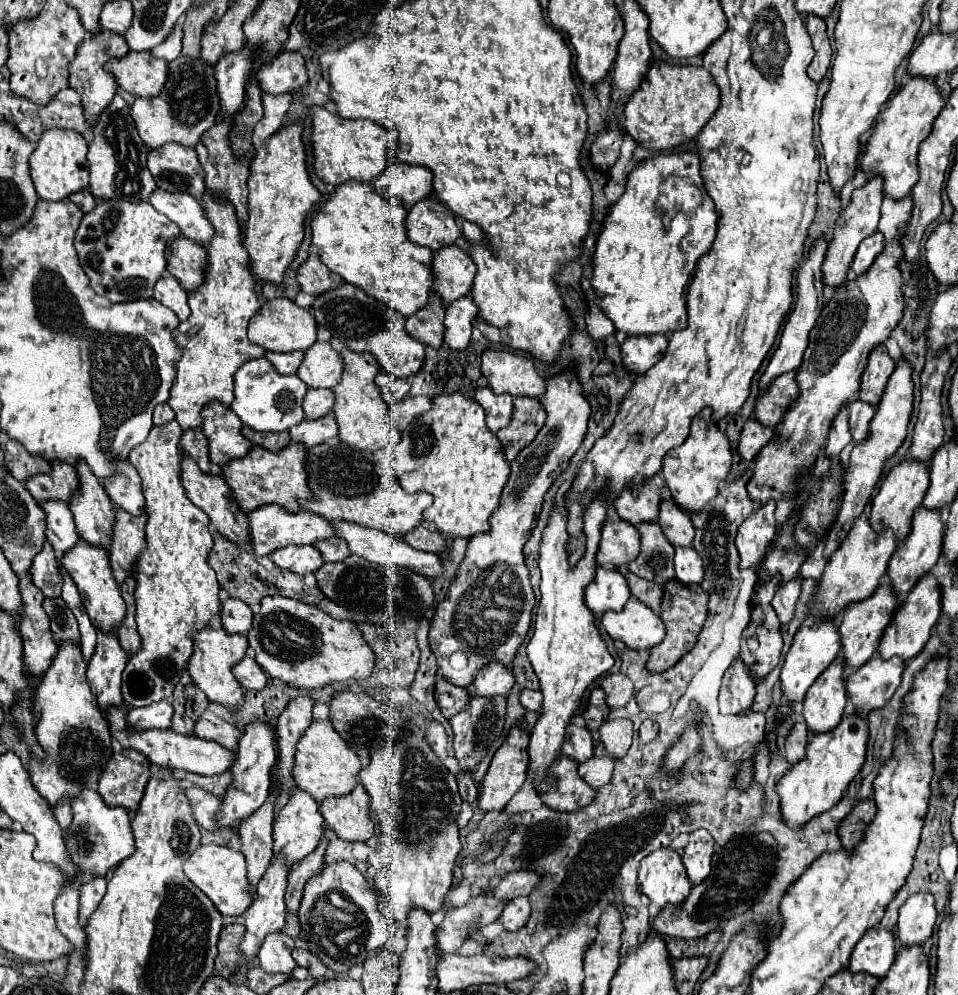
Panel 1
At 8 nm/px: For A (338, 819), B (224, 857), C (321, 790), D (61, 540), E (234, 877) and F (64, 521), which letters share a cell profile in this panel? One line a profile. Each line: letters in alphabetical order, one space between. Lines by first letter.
A
B E
C
D F

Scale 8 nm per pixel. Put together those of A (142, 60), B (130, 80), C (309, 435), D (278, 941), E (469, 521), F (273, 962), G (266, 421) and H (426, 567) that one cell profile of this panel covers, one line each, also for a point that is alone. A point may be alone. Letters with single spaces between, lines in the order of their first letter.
A B
C
D F
E
G
H

